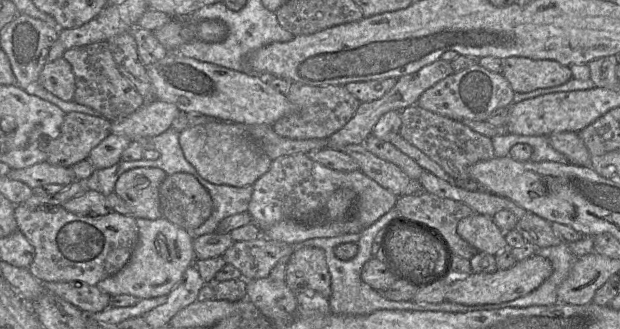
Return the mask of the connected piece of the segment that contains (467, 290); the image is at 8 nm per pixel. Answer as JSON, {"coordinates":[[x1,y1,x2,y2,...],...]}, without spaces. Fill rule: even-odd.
{"coordinates":[[535,253,527,259,517,261,513,267,506,270,497,270,493,273,470,273,453,278,447,288,445,300,467,306,508,302,524,297,537,289,552,272,551,262]]}

